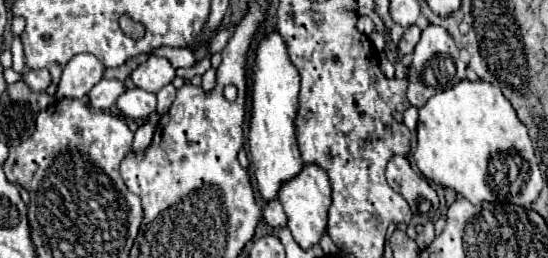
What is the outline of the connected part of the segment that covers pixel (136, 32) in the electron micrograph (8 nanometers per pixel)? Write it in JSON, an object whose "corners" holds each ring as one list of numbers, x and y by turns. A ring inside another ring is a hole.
{"corners":[[122,16,122,18,120,18,120,28,122,28,122,32,124,32,126,36,130,36,130,38,134,38,134,40,140,40,140,38,144,36,144,26,142,26,140,22,130,20,128,16]]}

